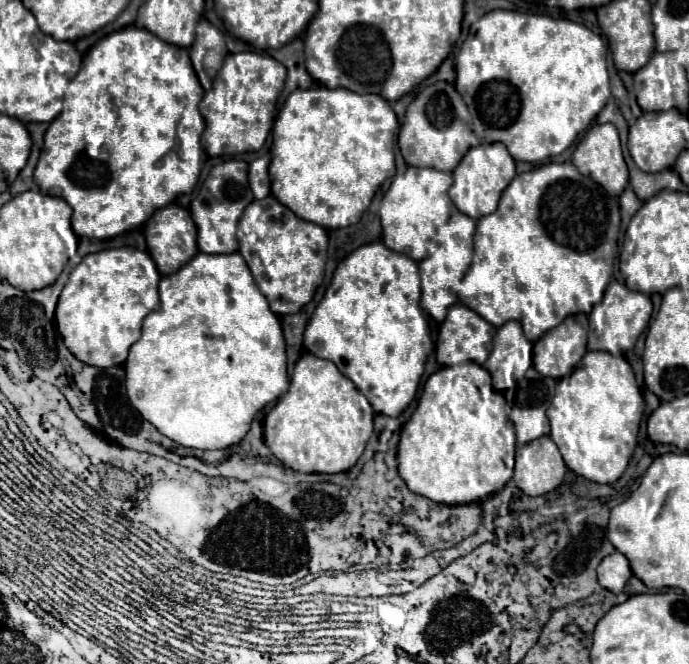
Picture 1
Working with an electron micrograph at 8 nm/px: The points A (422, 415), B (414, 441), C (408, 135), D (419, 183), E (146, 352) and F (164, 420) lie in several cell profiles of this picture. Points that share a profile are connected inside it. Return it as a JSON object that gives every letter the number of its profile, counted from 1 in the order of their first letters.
{"A":1,"B":1,"C":2,"D":3,"E":4,"F":4}

